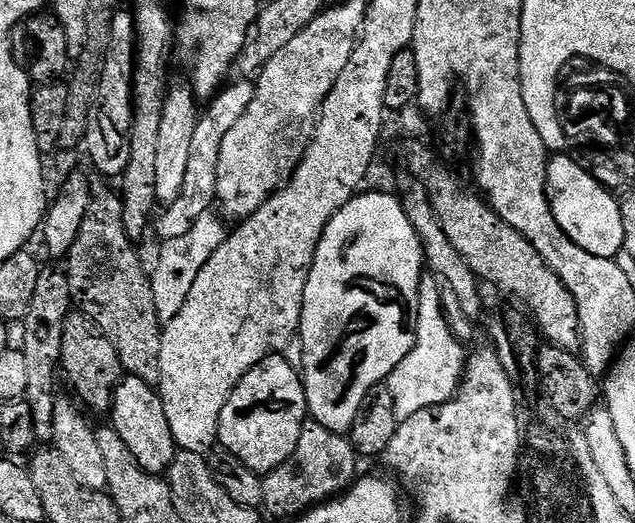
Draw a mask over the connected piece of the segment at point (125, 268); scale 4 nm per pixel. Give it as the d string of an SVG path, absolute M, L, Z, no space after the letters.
M100 178L90 181L90 200L88 214L84 214L84 226L80 226L80 234L76 234L76 246L72 246L69 256L65 257L64 273L68 286L79 309L85 310L96 322L96 326L116 346L116 354L120 354L123 369L129 375L140 378L144 382L161 385L160 374L160 342L162 341L163 323L156 314L156 306L150 289L150 276L142 269L138 256L134 253L135 241L128 238L122 221L119 193L107 186Z

